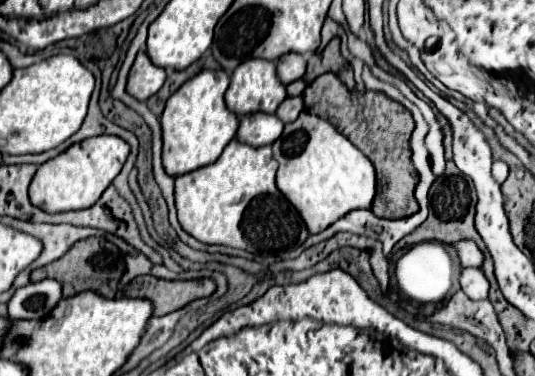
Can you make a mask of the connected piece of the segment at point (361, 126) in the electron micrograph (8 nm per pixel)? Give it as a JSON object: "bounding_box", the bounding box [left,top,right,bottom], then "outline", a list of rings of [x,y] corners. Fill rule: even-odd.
{"bounding_box":[302,73,418,219],"outline":[[[324,73],[316,77],[302,93],[304,105],[308,113],[314,113],[326,121],[330,121],[342,135],[346,135],[366,157],[372,161],[376,169],[376,197],[372,203],[372,211],[378,217],[400,219],[410,217],[418,211],[418,203],[414,199],[414,187],[418,183],[418,173],[410,161],[410,135],[414,131],[412,115],[388,99],[382,93],[364,91],[354,93],[344,87],[344,83],[334,73]]]}

